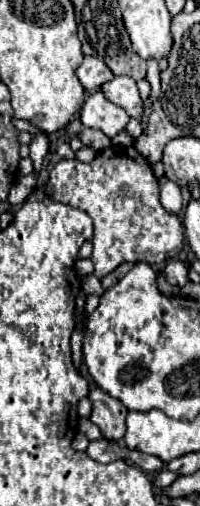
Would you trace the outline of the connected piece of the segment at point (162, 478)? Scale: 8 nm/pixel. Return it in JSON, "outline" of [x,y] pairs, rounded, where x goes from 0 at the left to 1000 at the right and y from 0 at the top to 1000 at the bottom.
{"outline":[[[815,925],[785,941],[775,941],[775,957],[785,960],[815,960],[815,964],[835,964],[835,960],[855,960],[875,949],[895,945],[895,937],[885,933],[855,933],[855,929],[835,929],[835,925]]]}

